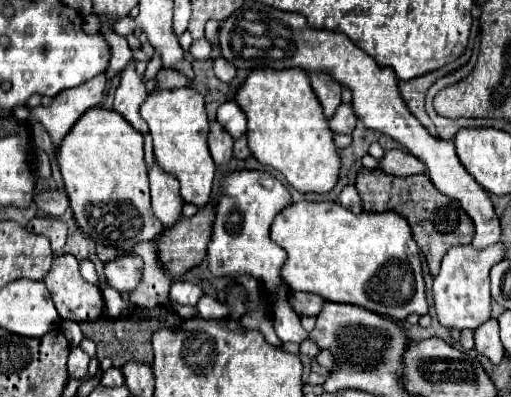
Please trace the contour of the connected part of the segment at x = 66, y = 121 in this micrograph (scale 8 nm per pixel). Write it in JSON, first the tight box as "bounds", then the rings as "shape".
{"bounds":[29,73,106,147],"shape":[[[99,73],[77,89],[65,89],[65,93],[59,93],[49,107],[31,109],[29,123],[37,121],[51,135],[53,147],[57,147],[63,135],[83,115],[83,111],[99,105],[105,93],[106,83],[105,73]]]}

